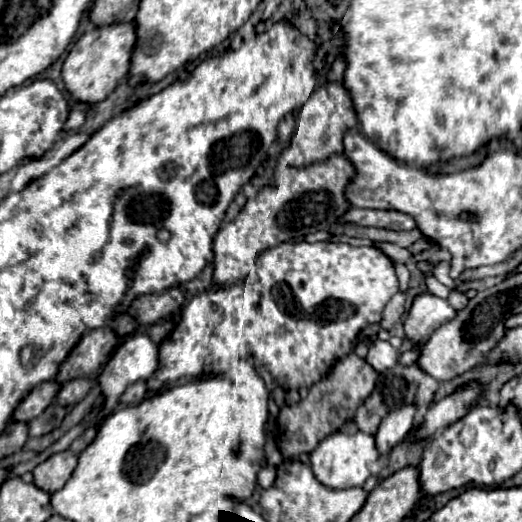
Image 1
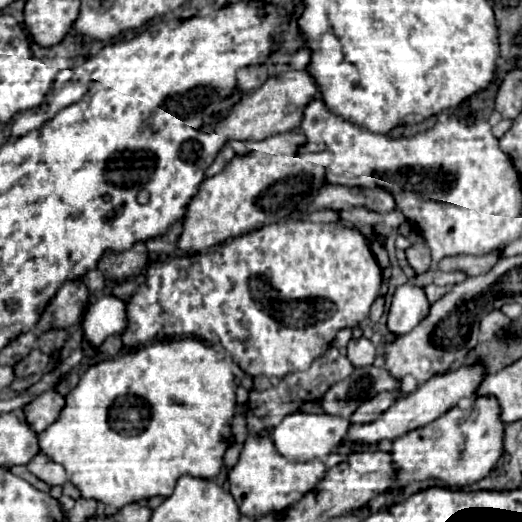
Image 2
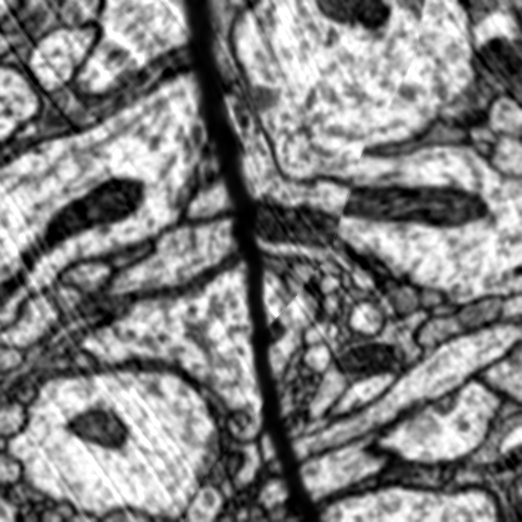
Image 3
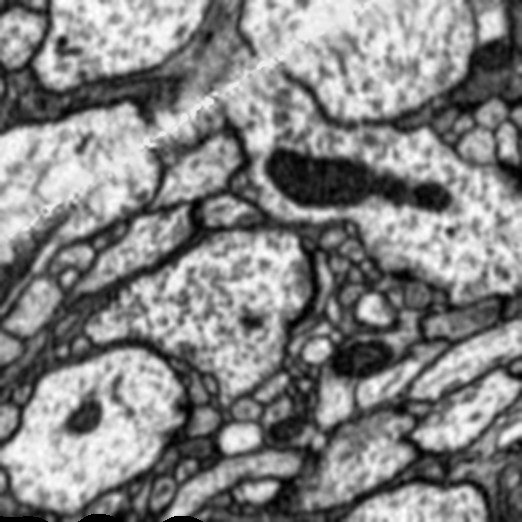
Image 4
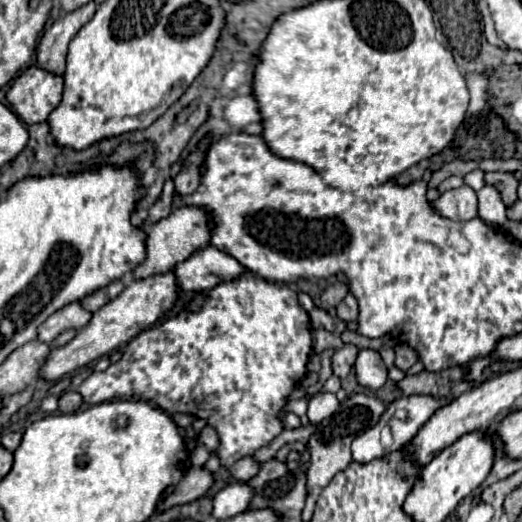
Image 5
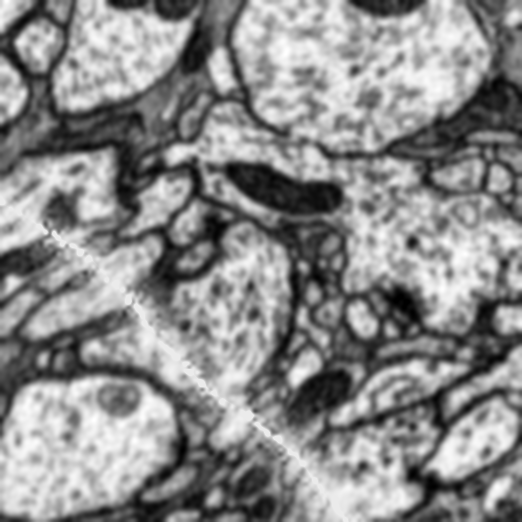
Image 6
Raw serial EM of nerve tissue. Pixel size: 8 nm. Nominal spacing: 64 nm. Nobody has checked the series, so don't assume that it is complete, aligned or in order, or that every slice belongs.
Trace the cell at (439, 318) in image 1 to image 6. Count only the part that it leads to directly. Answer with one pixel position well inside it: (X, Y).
(365, 324)

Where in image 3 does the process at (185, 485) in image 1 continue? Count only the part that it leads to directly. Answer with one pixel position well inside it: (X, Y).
(134, 440)

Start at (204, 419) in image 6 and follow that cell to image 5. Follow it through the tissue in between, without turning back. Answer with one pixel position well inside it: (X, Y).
(210, 438)

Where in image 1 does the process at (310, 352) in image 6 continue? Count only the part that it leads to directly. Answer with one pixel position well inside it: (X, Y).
(382, 355)

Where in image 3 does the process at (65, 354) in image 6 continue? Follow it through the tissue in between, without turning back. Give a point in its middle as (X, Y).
(84, 361)

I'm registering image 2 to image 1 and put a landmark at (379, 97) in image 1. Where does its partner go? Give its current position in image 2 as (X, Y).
(345, 80)

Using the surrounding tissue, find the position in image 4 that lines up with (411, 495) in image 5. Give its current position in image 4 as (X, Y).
(431, 421)

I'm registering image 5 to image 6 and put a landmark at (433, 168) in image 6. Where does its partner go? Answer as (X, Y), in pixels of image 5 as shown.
(422, 197)

